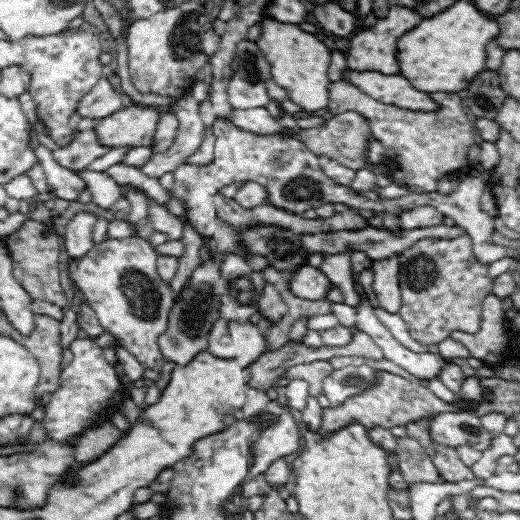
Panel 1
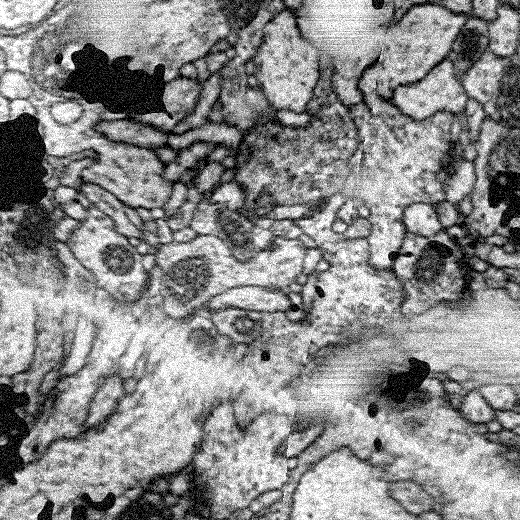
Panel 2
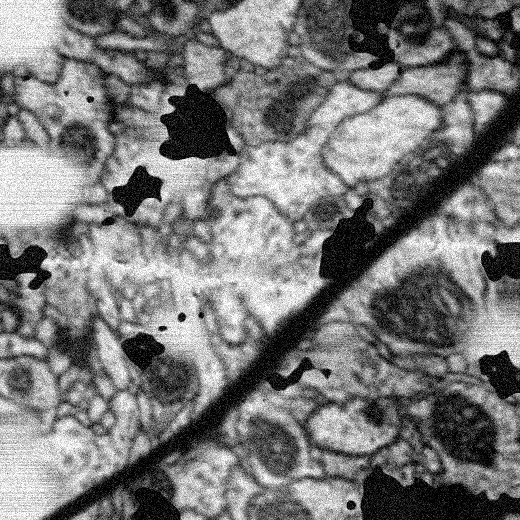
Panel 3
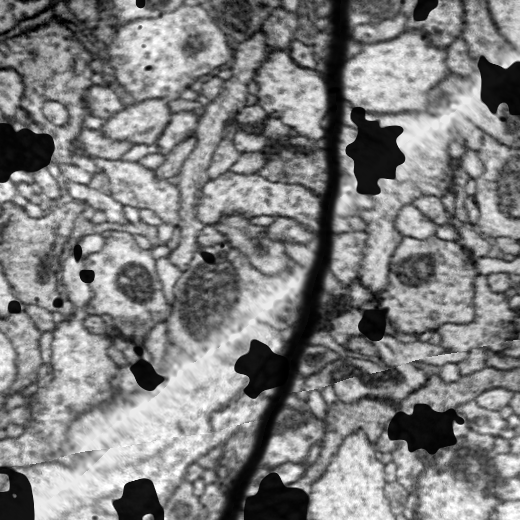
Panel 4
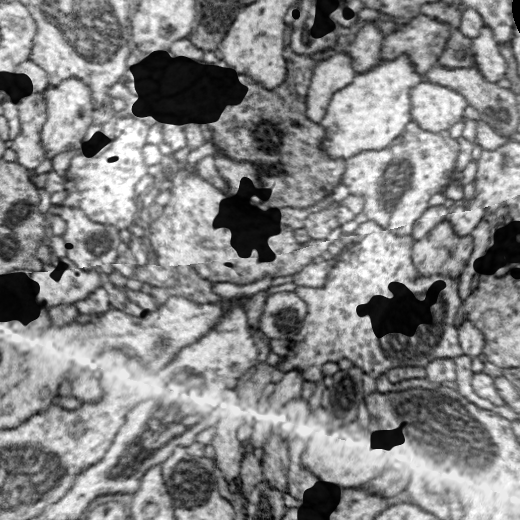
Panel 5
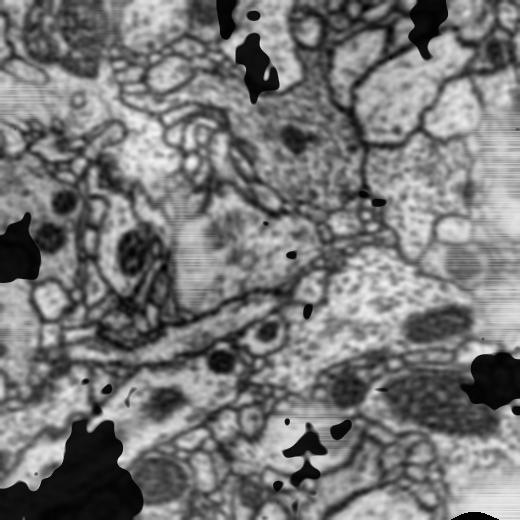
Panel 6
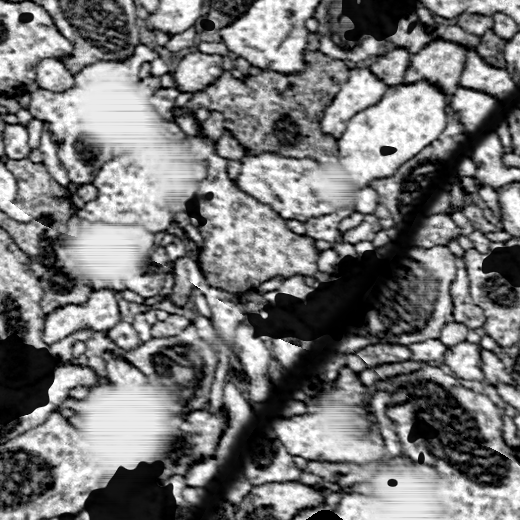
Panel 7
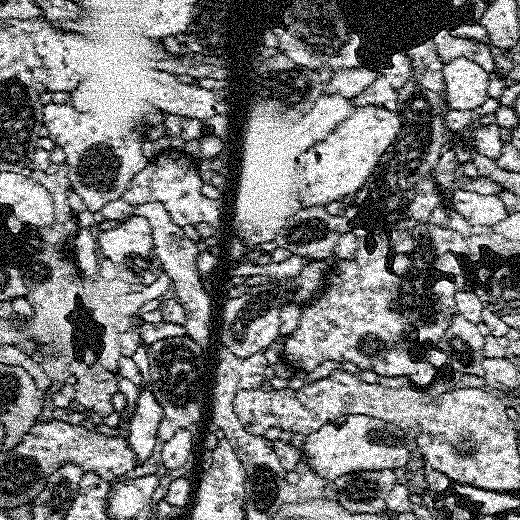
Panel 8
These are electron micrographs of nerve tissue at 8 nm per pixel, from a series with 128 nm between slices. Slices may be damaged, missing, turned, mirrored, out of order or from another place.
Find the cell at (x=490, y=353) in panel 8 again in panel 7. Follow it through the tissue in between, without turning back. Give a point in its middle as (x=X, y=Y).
(x=495, y=370)

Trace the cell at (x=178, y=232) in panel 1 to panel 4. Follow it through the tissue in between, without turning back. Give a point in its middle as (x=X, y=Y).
(x=137, y=187)

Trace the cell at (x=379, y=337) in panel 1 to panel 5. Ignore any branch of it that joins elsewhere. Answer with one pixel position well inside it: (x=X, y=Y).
(x=440, y=370)

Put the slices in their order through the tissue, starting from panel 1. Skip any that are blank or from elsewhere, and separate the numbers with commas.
1, 4, 2, 6, 5, 7, 3, 8

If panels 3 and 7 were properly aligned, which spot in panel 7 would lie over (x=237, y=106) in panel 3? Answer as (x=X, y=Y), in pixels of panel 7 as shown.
(x=238, y=105)

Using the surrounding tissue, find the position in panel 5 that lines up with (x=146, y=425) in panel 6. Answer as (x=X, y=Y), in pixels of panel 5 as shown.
(x=180, y=422)

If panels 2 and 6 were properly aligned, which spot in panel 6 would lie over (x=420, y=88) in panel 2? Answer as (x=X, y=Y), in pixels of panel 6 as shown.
(x=434, y=112)

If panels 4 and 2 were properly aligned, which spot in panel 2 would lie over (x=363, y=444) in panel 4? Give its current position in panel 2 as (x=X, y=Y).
(x=353, y=446)

